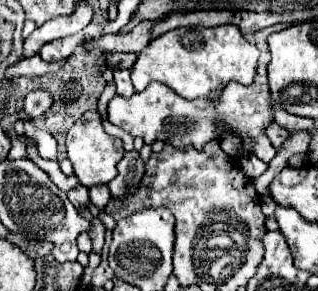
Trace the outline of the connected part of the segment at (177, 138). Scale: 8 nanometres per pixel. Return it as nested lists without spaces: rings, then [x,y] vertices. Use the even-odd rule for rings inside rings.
[[[151,82],[147,90],[135,92],[131,98],[113,96],[109,100],[109,122],[123,128],[131,136],[143,138],[145,144],[153,144],[155,140],[161,140],[165,144],[171,144],[175,148],[187,148],[193,146],[195,150],[201,150],[207,142],[213,142],[217,138],[217,124],[221,122],[225,128],[229,128],[239,140],[253,138],[255,146],[253,152],[257,158],[269,162],[275,156],[275,148],[271,146],[269,138],[265,136],[265,128],[273,122],[273,106],[269,100],[269,86],[267,84],[249,84],[243,86],[239,82],[229,82],[225,90],[221,92],[221,98],[195,98],[185,100],[179,94],[171,92],[161,82]]]

